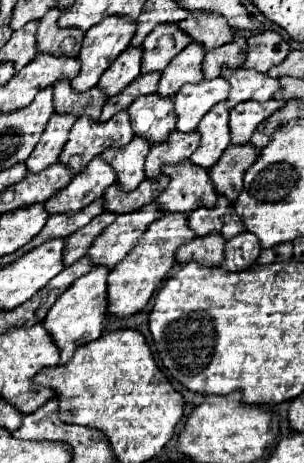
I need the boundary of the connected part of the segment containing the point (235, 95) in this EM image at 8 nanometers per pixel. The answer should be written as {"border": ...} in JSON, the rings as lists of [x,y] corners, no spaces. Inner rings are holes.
{"border":[[[225,68],[221,76],[231,84],[231,92],[225,100],[229,110],[233,110],[239,102],[245,102],[245,100],[265,102],[279,90],[277,78],[269,78],[267,74],[259,74],[255,70],[243,70],[243,68],[229,70],[229,68]]]}

